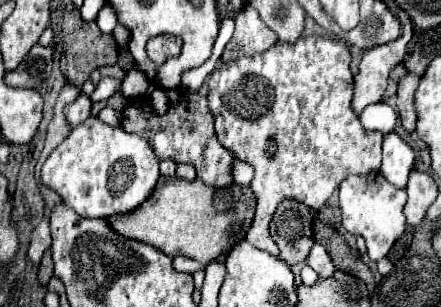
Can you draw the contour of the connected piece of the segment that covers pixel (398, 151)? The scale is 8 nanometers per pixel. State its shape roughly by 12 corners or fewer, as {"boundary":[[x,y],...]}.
{"boundary":[[395,132],[383,138],[381,174],[405,188],[415,152]]}

